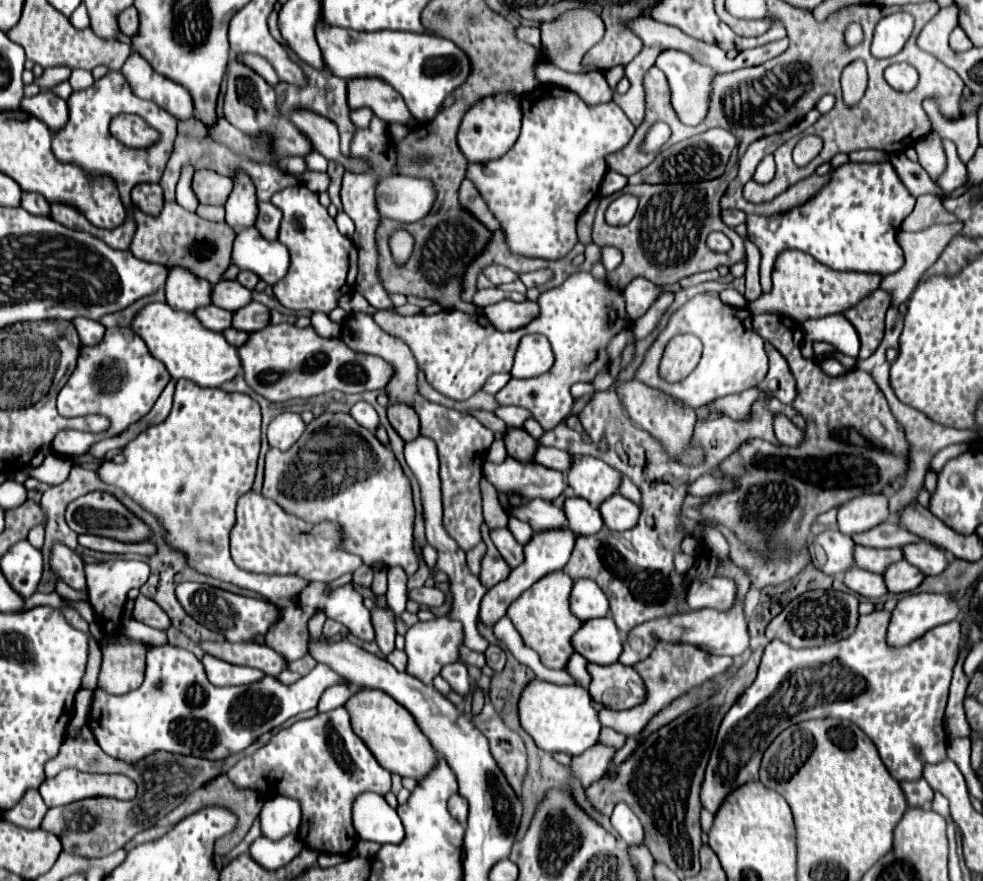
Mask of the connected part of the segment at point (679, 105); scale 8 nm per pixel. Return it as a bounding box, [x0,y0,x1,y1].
[656,50,716,126]

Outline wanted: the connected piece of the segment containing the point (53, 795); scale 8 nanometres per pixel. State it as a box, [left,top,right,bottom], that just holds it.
[38,768,136,808]

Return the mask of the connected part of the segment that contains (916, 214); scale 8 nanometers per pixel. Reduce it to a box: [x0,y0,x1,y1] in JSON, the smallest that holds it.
[902,194,958,232]

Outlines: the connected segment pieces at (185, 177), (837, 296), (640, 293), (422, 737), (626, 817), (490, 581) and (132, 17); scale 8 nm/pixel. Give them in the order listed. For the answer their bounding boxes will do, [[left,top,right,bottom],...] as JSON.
[[176,166,200,212],[748,248,882,322],[624,278,670,320],[346,688,440,780],[612,802,644,846],[480,523,509,589],[118,8,140,36]]

